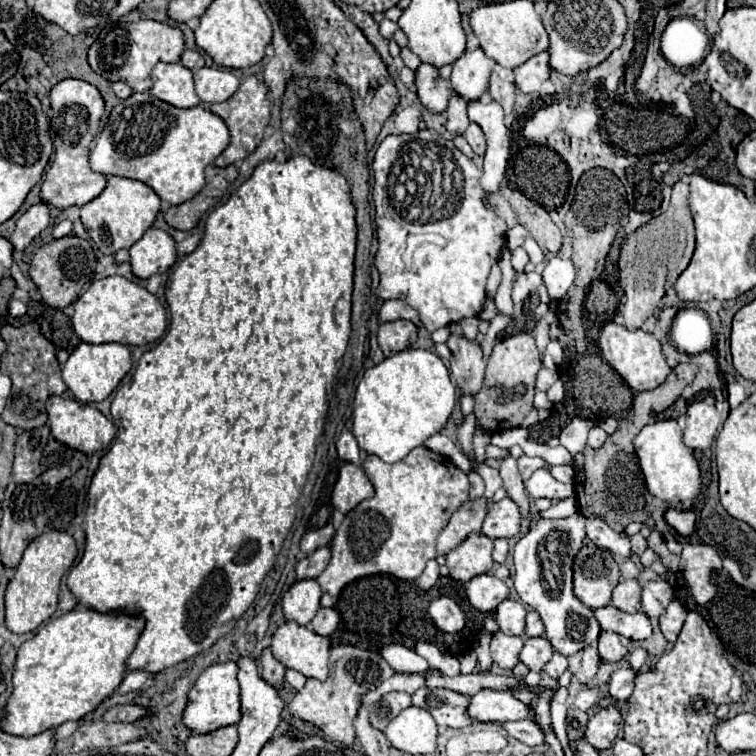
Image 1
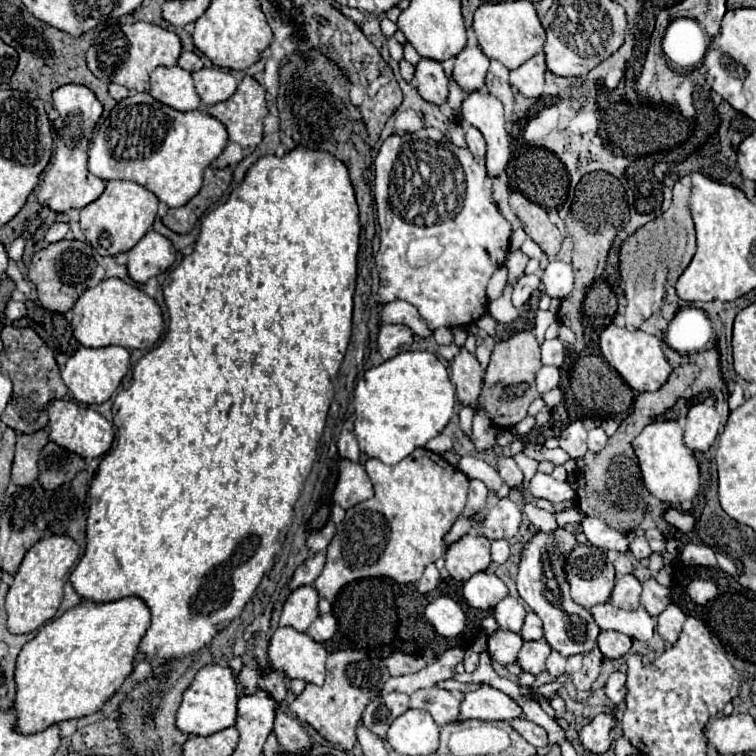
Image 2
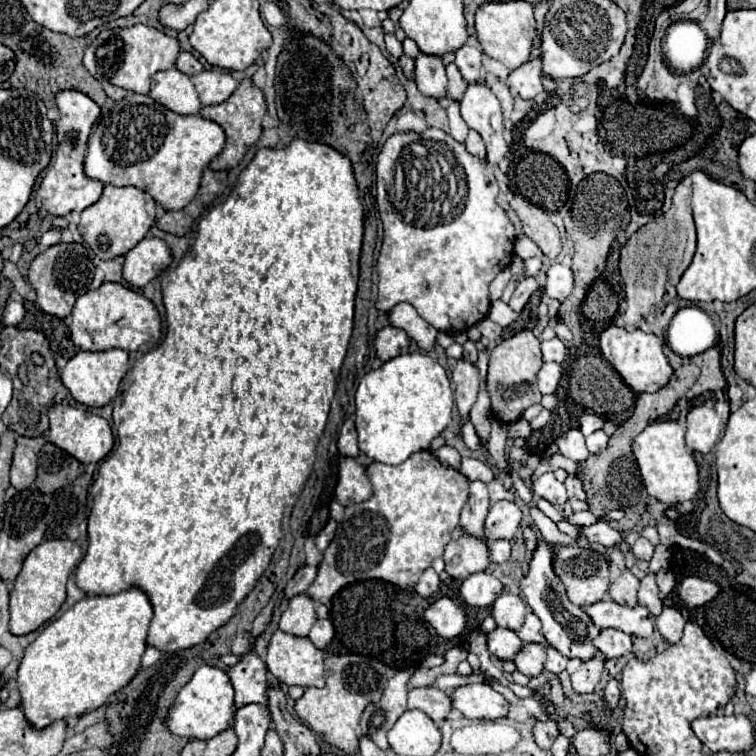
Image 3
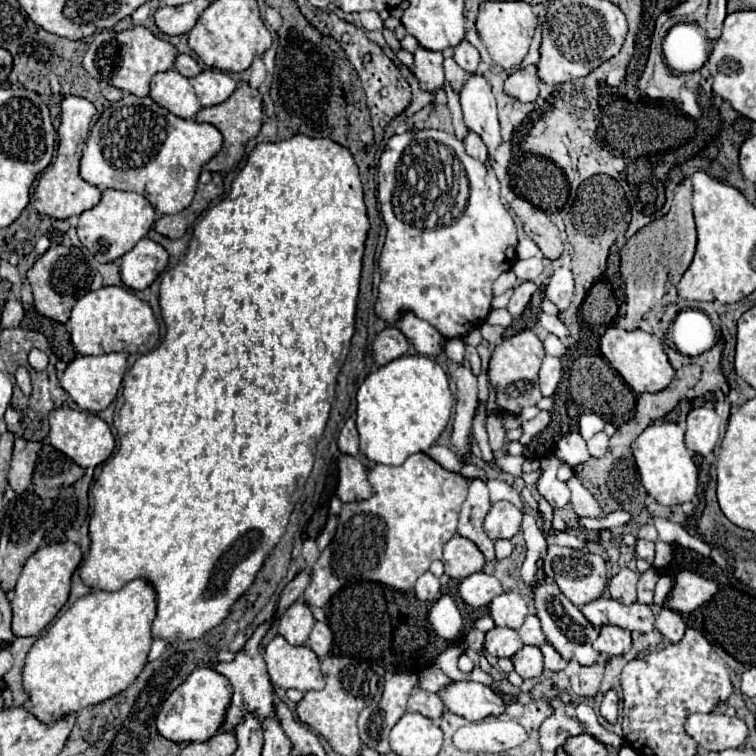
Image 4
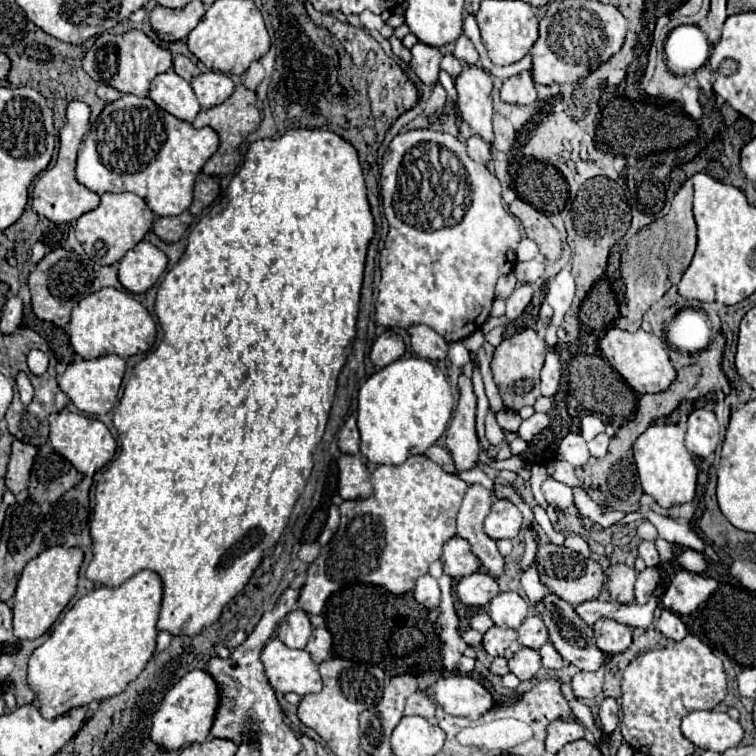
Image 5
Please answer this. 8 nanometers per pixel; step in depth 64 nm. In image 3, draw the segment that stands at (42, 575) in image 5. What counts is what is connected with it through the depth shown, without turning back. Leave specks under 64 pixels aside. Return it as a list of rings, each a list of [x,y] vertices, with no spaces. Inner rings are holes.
[[[46,540],[38,544],[24,560],[24,566],[10,592],[10,632],[16,636],[30,634],[46,624],[62,606],[66,598],[66,582],[72,570],[82,560],[82,550],[72,540]]]

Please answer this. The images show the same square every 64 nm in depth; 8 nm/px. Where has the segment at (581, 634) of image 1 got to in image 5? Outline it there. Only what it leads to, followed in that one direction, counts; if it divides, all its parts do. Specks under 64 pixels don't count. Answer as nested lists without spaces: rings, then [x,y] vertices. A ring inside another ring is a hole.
[[[546,594],[544,600],[542,600],[542,620],[548,628],[548,634],[550,634],[550,642],[554,644],[554,648],[562,654],[562,658],[574,666],[578,666],[580,670],[598,670],[606,658],[606,654],[602,654],[602,650],[596,648],[594,644],[594,632],[592,628],[580,620],[580,616],[574,612],[572,604],[568,604],[566,600],[562,600],[560,596],[556,594]]]

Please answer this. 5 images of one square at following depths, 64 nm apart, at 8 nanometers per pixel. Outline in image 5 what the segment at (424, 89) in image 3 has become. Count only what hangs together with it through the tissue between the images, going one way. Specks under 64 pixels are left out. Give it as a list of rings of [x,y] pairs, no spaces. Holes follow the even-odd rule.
[[[418,42],[412,48],[412,62],[410,62],[410,66],[412,66],[412,70],[418,74],[418,78],[424,84],[434,86],[438,82],[440,60],[442,60],[442,54],[440,54],[438,48],[432,48],[432,46],[426,46],[426,44]]]

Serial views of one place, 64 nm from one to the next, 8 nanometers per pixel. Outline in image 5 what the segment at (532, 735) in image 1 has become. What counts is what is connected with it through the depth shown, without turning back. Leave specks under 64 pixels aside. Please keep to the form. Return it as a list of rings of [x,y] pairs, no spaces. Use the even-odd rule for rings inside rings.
[[[554,720],[546,728],[546,750],[556,754],[566,742],[574,742],[584,736],[584,726],[576,720]]]

